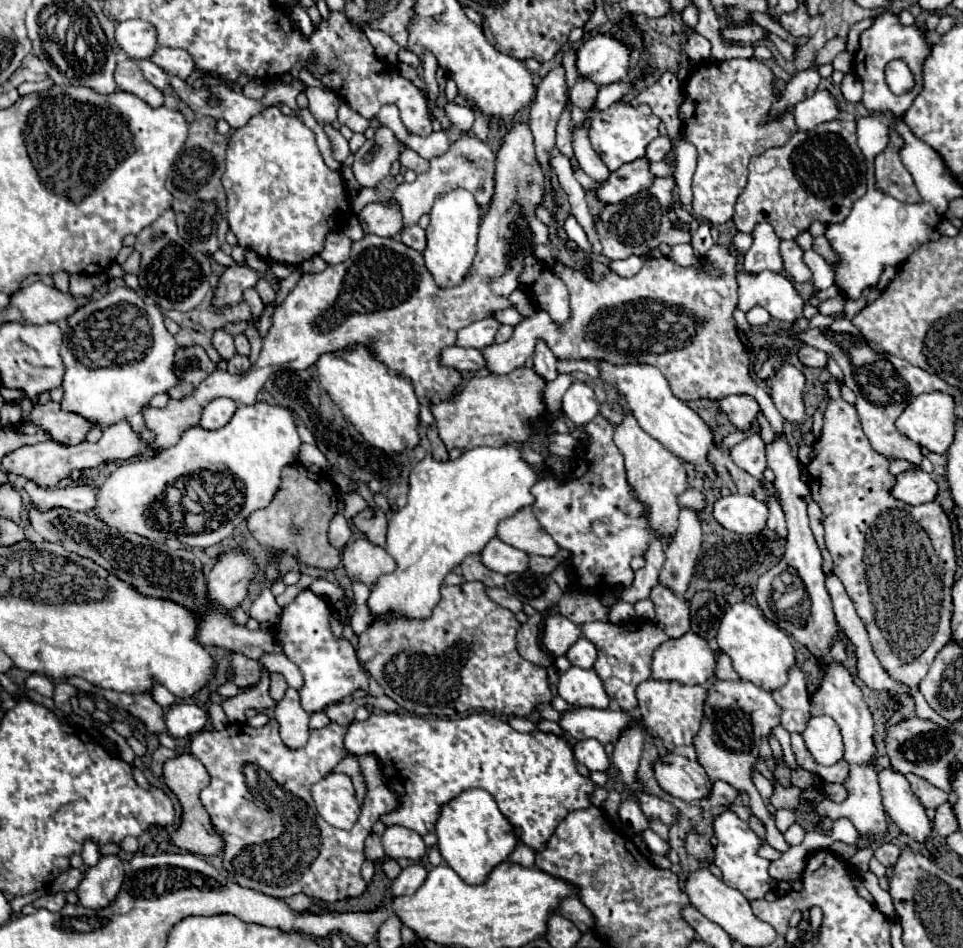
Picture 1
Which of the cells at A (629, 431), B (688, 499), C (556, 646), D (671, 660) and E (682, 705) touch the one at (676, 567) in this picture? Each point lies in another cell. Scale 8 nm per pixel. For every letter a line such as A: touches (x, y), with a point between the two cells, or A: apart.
A: touches (677, 526)
B: touches (691, 507)
C: apart
D: apart
E: apart

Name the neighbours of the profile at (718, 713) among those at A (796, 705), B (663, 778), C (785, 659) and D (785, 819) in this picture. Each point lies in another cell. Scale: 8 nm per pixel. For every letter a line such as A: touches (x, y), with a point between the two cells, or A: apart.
A: touches (778, 706)
B: touches (704, 770)
C: touches (755, 684)
D: touches (775, 824)

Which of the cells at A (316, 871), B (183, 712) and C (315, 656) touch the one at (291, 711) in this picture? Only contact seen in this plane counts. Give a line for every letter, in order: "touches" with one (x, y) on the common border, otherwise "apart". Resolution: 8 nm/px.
A: touches (283, 741)
B: apart
C: touches (301, 704)

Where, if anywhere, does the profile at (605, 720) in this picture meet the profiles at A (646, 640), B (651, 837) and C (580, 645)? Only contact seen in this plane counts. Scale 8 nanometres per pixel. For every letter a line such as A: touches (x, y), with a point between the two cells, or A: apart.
A: touches (624, 710)
B: apart
C: apart

